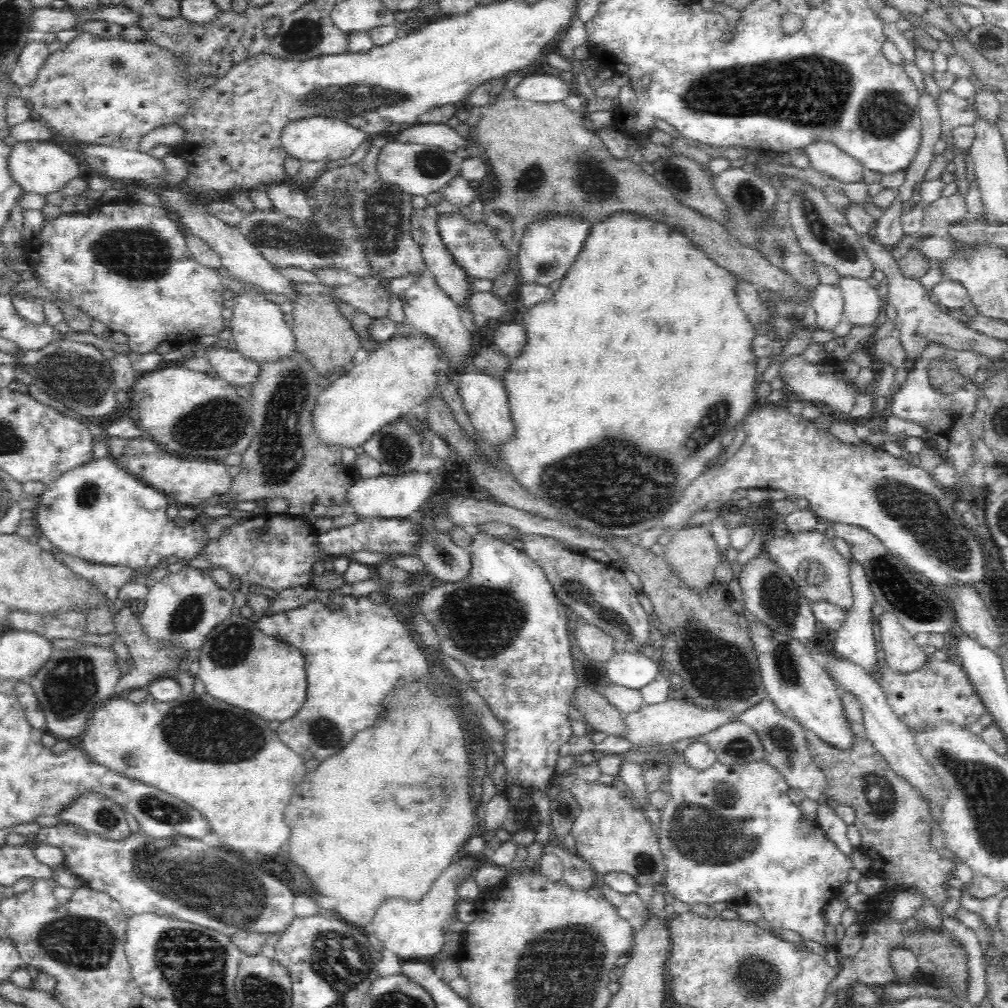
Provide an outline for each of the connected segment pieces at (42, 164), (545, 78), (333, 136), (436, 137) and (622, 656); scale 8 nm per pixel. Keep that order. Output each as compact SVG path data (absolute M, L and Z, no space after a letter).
M49 141L20 142L11 146L8 168L13 179L22 187L23 192L34 192L42 196L60 190L71 180L78 178L83 170L77 156L64 151L59 145Z
M557 73L524 76L512 95L532 102L551 103L563 101L575 93L574 86L566 83Z
M311 116L286 124L281 143L288 157L304 162L337 161L348 158L366 140L367 135L343 120Z
M420 124L407 127L390 137L402 144L437 146L448 152L456 152L466 146L466 141L447 124Z
M629 648L624 652L614 653L606 662L605 672L612 680L611 684L640 690L662 672L662 667L656 656Z

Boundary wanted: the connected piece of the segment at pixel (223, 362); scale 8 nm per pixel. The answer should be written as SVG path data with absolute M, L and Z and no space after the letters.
M228 348L208 349L205 357L209 361L211 368L216 370L216 376L224 380L236 389L236 387L254 386L258 382L260 366L252 360L247 360L240 352L228 350Z

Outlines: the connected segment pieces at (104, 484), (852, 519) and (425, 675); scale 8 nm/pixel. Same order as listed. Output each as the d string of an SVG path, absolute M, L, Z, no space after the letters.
M98 458L62 473L62 476L47 485L38 497L34 517L38 533L46 536L58 550L70 556L111 567L154 568L167 556L191 560L210 539L206 534L206 525L193 519L184 527L174 525L174 521L166 515L168 502L170 500L164 493L145 485L128 471L119 468L111 458Z
M758 401L751 412L740 424L746 432L741 448L718 467L711 466L697 479L692 481L682 493L681 499L674 503L659 520L659 530L675 533L687 526L688 520L695 512L706 509L710 502L725 504L732 499L732 494L738 488L759 488L770 490L784 490L788 498L806 498L810 503L809 509L822 520L831 524L853 524L861 526L871 532L886 547L890 554L900 558L900 562L912 571L924 574L930 582L940 588L956 586L973 586L984 578L984 554L976 540L976 534L968 526L964 526L955 505L944 494L942 487L936 484L933 476L924 471L915 460L906 457L894 458L882 447L870 444L851 445L839 441L829 429L821 430L814 425L814 421L793 416L784 405L770 404Z
M338 590L331 592L330 602L337 606L330 608L310 602L306 606L255 619L258 630L300 649L304 655L307 676L306 700L292 718L280 724L278 736L290 750L298 752L304 760L316 758L320 762L340 752L360 730L374 724L382 710L380 702L386 698L386 694L394 690L394 686L402 684L402 680L420 679L429 683L428 678L432 678L423 650L386 602L374 604L368 595L356 597L340 593Z

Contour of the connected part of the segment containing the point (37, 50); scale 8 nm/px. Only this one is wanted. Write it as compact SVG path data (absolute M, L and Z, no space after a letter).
M32 39L20 52L16 64L13 65L10 72L10 77L16 86L19 86L23 91L32 84L34 76L38 74L42 64L50 56L48 44L43 40Z

